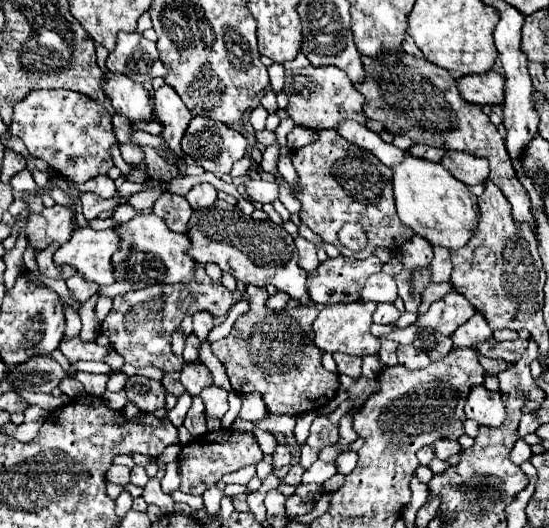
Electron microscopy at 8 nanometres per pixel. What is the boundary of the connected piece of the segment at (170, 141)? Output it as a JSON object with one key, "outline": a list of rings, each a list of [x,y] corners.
{"outline":[[[163,85],[161,89],[155,91],[153,107],[155,107],[153,119],[163,125],[161,137],[167,147],[167,151],[157,149],[157,153],[165,161],[177,165],[179,161],[187,159],[187,155],[181,149],[181,139],[183,139],[183,133],[185,133],[189,121],[193,119],[193,113],[185,107],[181,97],[169,85]]]}

